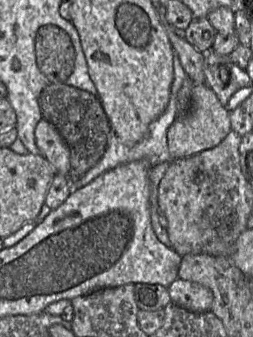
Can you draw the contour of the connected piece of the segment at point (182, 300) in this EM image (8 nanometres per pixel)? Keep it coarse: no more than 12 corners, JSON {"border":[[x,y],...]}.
{"border":[[177,278],[171,302],[191,312],[210,311],[213,293]]}

